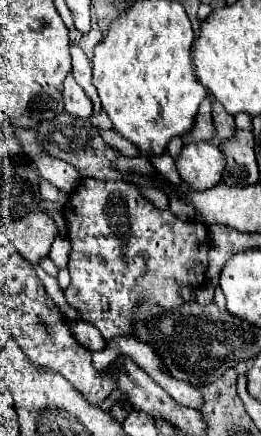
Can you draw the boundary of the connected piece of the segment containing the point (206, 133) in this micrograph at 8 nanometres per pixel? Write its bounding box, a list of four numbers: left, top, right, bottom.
[181,99,215,143]

